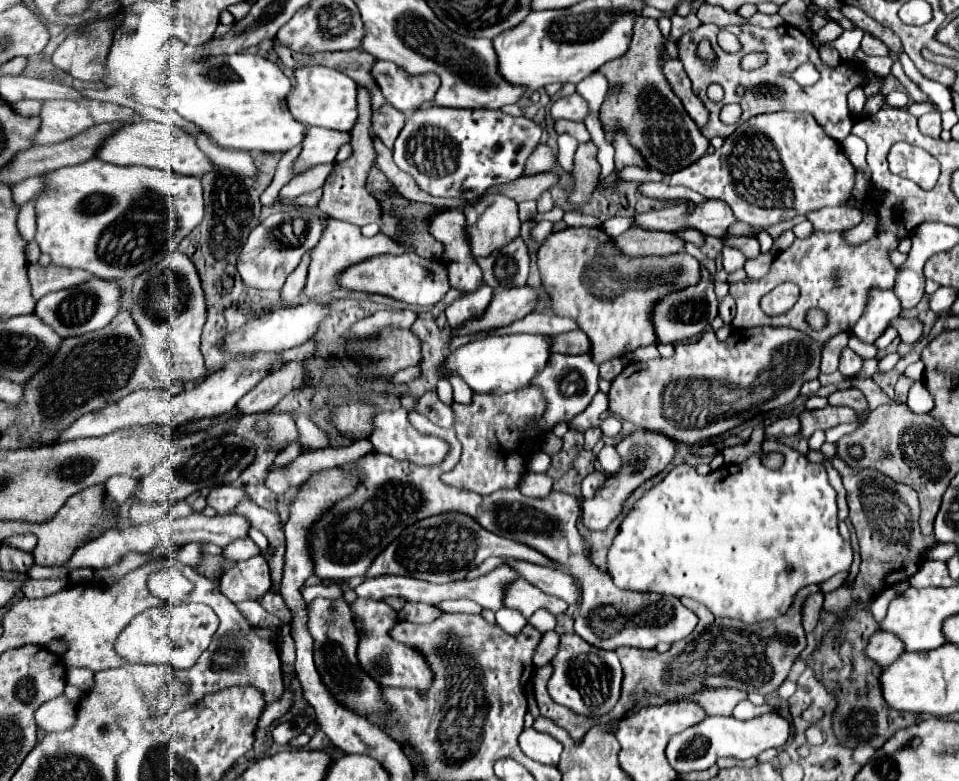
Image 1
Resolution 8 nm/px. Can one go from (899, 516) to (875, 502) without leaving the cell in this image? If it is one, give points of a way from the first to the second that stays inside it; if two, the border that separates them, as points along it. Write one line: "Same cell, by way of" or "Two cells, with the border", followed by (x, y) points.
Same cell, by way of (887, 514)

